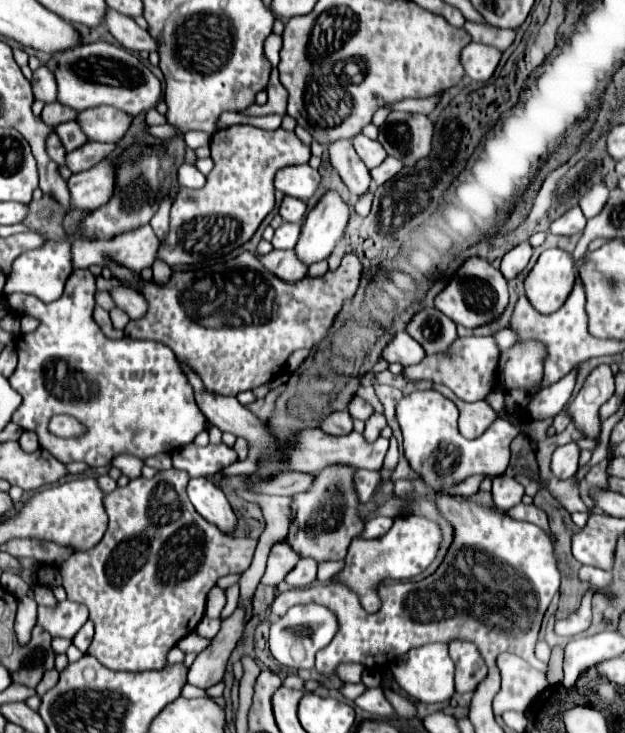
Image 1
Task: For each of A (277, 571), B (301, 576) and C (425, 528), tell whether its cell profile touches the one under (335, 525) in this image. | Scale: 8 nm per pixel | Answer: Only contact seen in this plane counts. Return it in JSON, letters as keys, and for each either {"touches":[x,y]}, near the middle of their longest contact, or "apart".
{"A":{"touches":[293,548]},"B":{"touches":[311,558]},"C":{"touches":[348,546]}}

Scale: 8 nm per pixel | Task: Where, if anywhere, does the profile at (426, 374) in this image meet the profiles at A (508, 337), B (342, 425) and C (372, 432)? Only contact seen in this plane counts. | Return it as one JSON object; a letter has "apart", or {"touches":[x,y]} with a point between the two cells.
{"A":{"touches":[496,344]},"B":"apart","C":"apart"}

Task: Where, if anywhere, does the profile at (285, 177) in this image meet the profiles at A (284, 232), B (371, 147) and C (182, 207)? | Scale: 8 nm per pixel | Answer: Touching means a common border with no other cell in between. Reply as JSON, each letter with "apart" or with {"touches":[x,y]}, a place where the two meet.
{"A":"apart","B":"apart","C":{"touches":[283,168]}}

